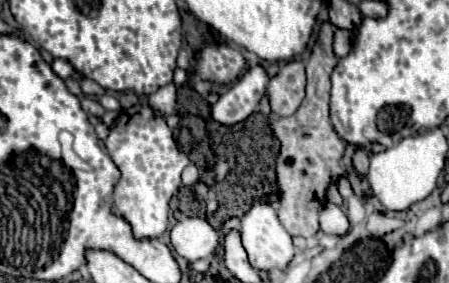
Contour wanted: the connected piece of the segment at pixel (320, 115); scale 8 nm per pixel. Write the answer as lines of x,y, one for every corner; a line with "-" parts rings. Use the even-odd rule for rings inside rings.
323,21
319,27
317,41
313,45
311,57
307,61
307,95
293,117
275,119
267,117
275,137
281,141
281,153
277,157
277,185
281,189
279,203
279,221
289,231
289,235
315,237
319,231
319,211
325,205
325,189
331,183
337,183
345,175
343,169
343,151
345,141
335,133
329,119
329,75
337,57
333,55
333,33
335,25

